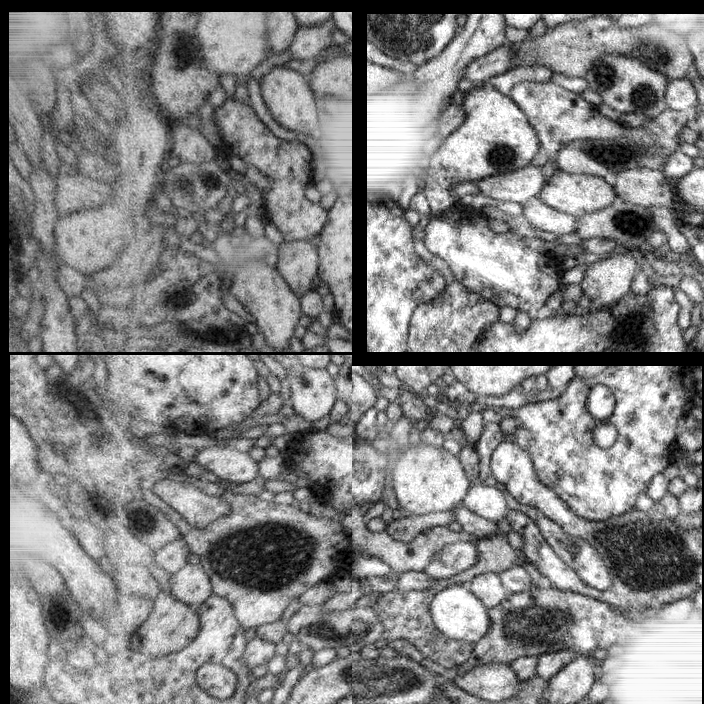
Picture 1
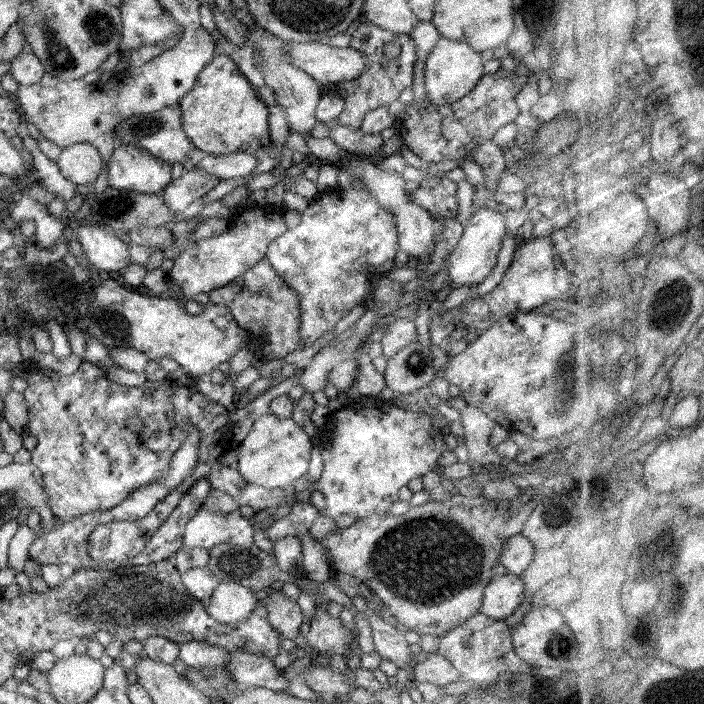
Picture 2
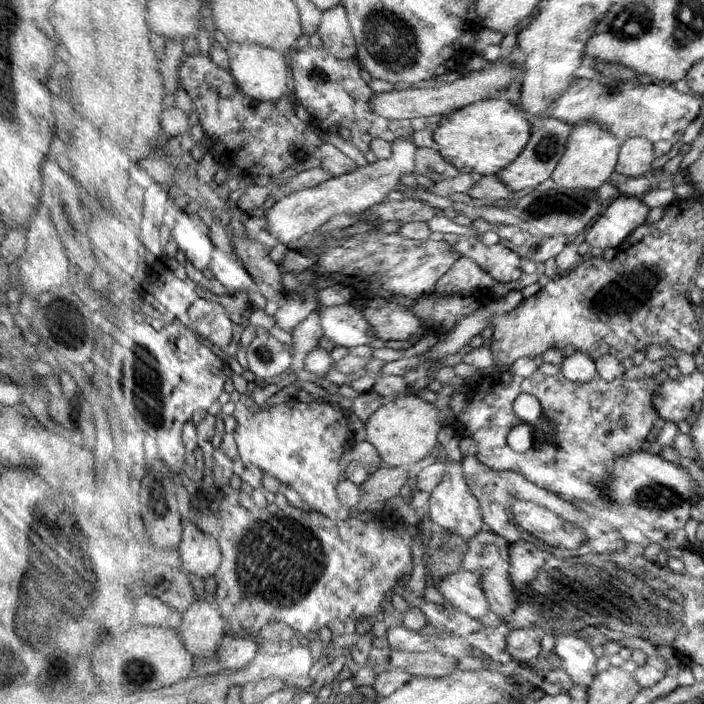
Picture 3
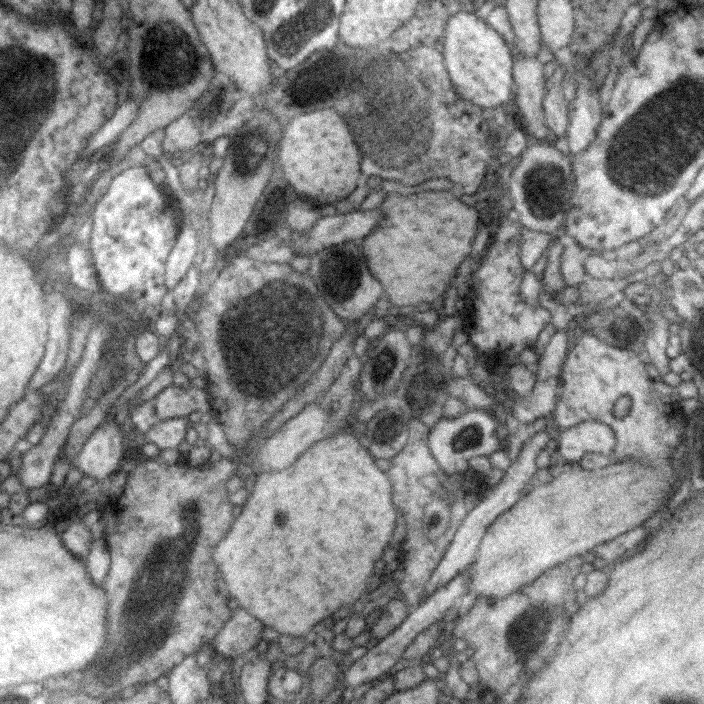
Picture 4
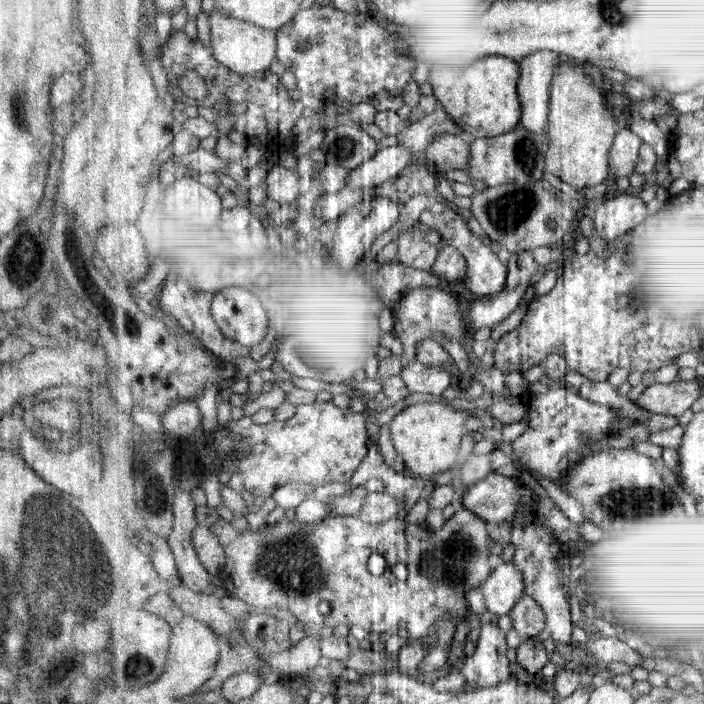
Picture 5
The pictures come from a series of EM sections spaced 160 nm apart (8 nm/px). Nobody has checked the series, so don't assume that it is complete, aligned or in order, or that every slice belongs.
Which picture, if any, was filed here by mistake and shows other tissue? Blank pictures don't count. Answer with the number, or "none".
4

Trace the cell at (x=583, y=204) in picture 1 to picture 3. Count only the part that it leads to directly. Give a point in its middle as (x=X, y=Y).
(x=589, y=160)

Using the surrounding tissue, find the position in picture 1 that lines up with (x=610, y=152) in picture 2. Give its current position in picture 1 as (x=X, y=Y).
(x=106, y=172)

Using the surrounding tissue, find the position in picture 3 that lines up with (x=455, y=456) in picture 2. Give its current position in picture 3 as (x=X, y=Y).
(x=233, y=449)

